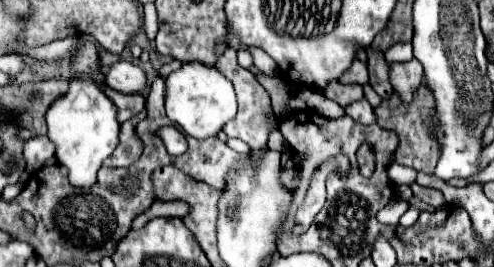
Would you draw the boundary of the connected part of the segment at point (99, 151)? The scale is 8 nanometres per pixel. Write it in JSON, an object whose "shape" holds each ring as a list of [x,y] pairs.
{"shape":[[[83,43],[73,57],[73,69],[77,71],[77,75],[71,81],[67,95],[57,99],[45,115],[49,127],[47,137],[55,143],[55,157],[59,165],[67,167],[69,181],[75,187],[95,185],[97,171],[119,143],[119,123],[115,119],[117,109],[97,87],[97,83],[103,81],[97,61],[97,49],[91,43]]]}

